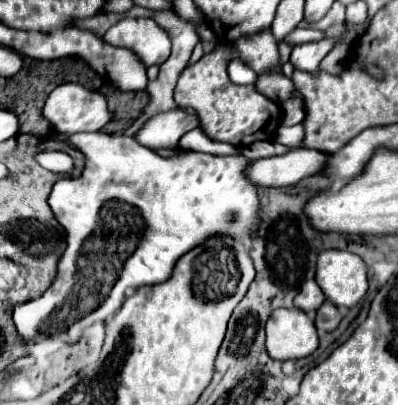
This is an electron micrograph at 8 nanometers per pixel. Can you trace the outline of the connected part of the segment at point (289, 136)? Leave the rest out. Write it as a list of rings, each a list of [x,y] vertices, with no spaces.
[[[295,124],[295,126],[279,126],[275,130],[275,140],[279,144],[285,144],[289,148],[299,148],[301,140],[303,140],[303,126]]]

